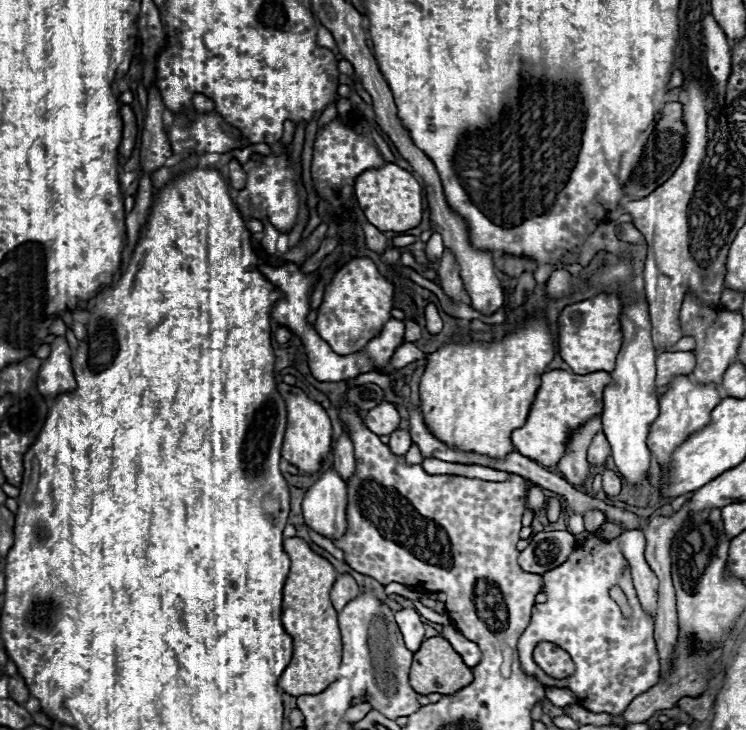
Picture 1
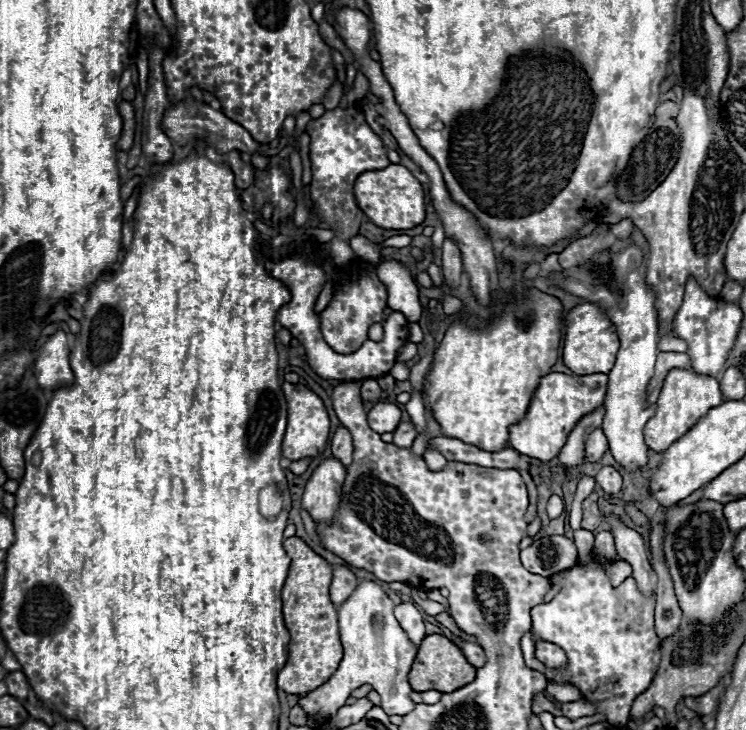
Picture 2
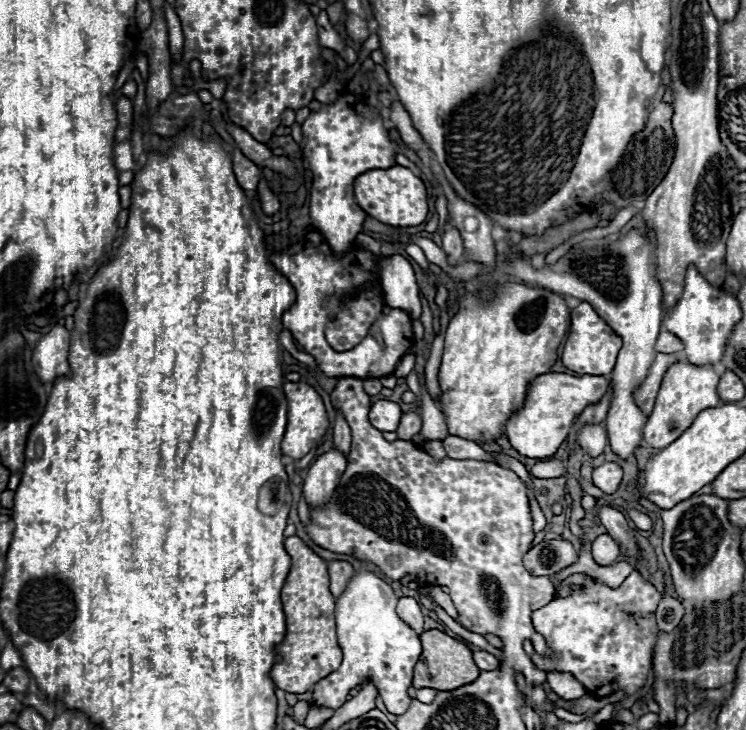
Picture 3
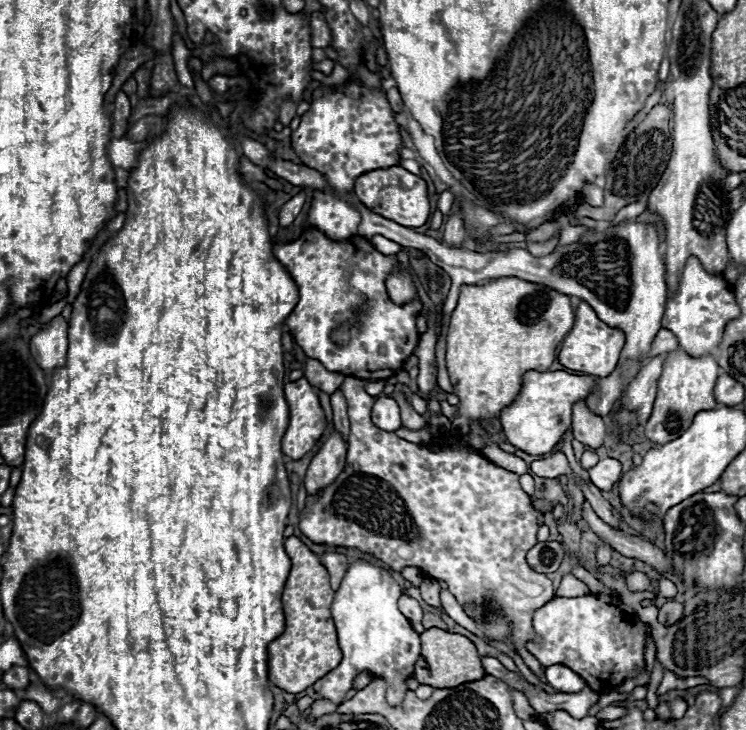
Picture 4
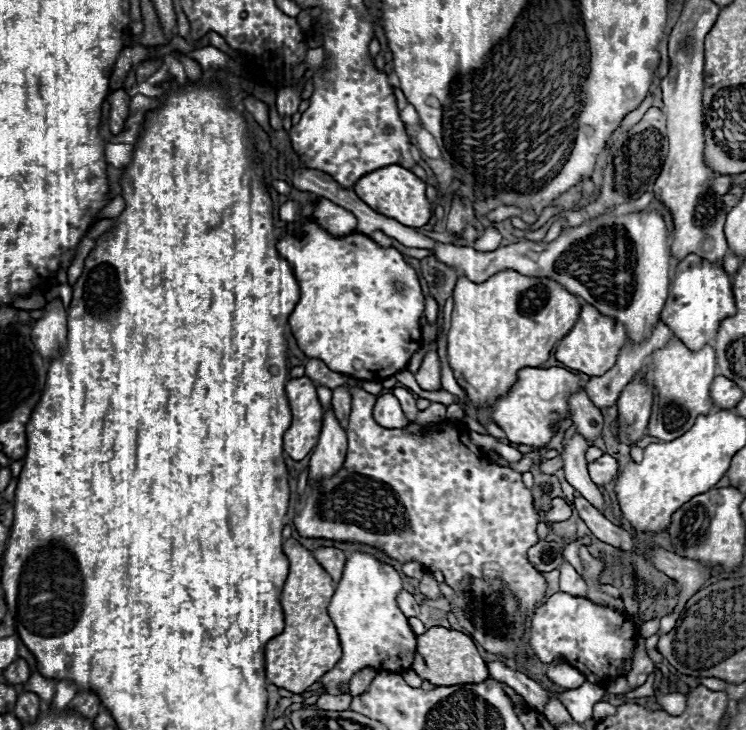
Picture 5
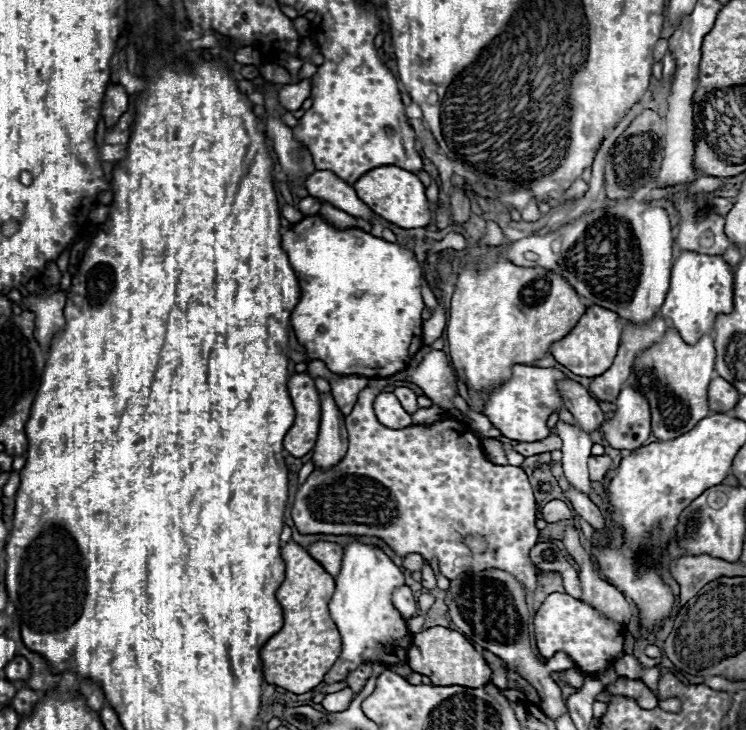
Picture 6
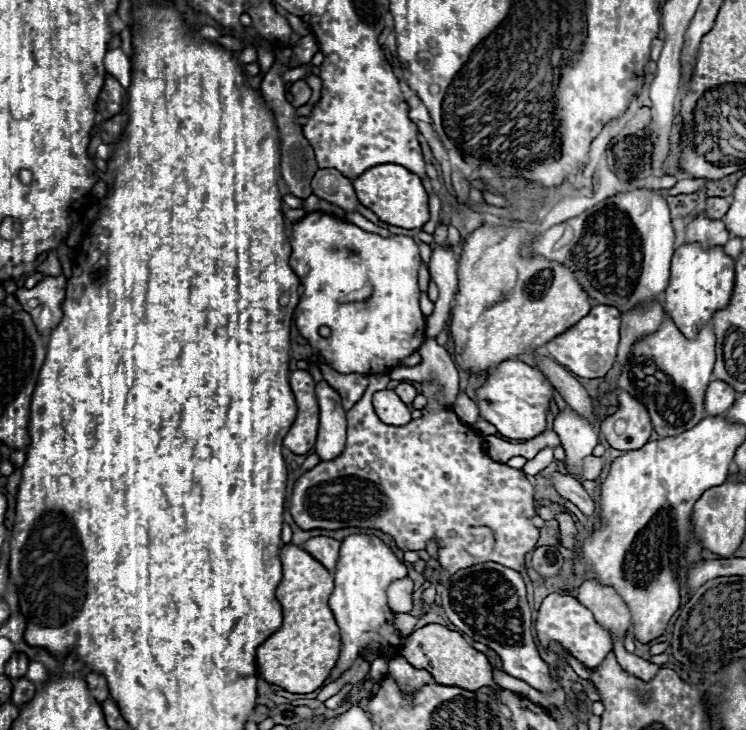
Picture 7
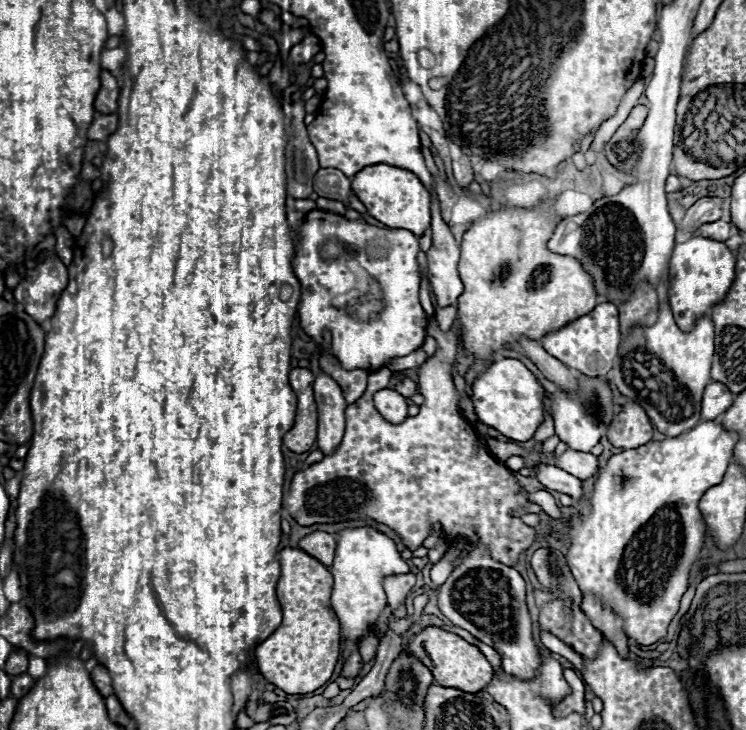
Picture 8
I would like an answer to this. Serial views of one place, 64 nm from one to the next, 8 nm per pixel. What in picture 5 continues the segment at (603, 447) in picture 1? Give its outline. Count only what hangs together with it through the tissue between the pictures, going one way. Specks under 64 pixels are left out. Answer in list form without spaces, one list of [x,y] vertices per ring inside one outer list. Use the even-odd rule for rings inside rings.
[[[582,388],[576,390],[574,394],[570,394],[568,408],[570,408],[572,422],[574,422],[578,434],[582,434],[588,440],[594,440],[596,436],[600,436],[600,432],[604,428],[602,412],[590,402],[588,394]]]

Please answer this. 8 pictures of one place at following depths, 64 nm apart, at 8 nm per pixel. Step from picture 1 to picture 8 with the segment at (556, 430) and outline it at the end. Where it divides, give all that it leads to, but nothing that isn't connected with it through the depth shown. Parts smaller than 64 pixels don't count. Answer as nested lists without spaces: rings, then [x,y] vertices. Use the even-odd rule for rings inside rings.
[[[500,358],[490,366],[486,366],[482,374],[478,374],[478,378],[472,384],[470,400],[482,424],[496,428],[498,432],[502,432],[512,440],[528,442],[544,420],[542,394],[544,394],[544,388],[538,384],[536,376],[520,360]]]

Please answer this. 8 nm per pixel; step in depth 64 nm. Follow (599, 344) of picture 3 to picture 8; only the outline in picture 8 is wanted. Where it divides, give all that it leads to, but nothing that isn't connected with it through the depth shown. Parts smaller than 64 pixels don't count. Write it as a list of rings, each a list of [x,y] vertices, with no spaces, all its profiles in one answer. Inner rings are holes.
[[[610,302],[598,304],[592,312],[576,318],[574,322],[568,322],[560,330],[548,332],[542,338],[542,346],[548,354],[564,362],[566,366],[580,370],[582,374],[590,376],[606,376],[612,368],[616,356],[618,356],[618,344],[620,344],[620,324],[618,324],[618,308]]]

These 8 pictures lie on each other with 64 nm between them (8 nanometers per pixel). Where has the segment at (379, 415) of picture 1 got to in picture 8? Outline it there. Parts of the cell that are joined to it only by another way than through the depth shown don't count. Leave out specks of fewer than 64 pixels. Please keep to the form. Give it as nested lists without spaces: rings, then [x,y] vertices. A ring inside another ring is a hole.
[[[384,388],[384,390],[378,390],[374,394],[374,404],[378,408],[378,412],[388,420],[388,422],[402,422],[406,416],[408,416],[408,400],[398,394],[396,390],[390,390],[390,388]]]

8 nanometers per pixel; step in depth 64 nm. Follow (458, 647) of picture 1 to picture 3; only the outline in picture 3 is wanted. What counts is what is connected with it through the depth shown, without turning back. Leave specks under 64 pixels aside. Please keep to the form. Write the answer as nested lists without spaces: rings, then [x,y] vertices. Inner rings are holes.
[[[474,652],[474,662],[480,670],[498,670],[500,662],[488,652]]]

